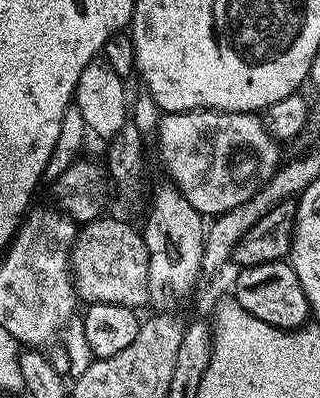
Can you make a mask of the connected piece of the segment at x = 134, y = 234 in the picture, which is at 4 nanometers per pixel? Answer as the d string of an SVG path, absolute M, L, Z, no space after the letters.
M101 215L94 221L83 222L79 226L76 241L72 244L70 274L72 286L76 289L81 302L93 305L124 305L128 309L139 310L140 305L147 306L150 255L148 254L143 232L128 221L119 221L116 217Z

